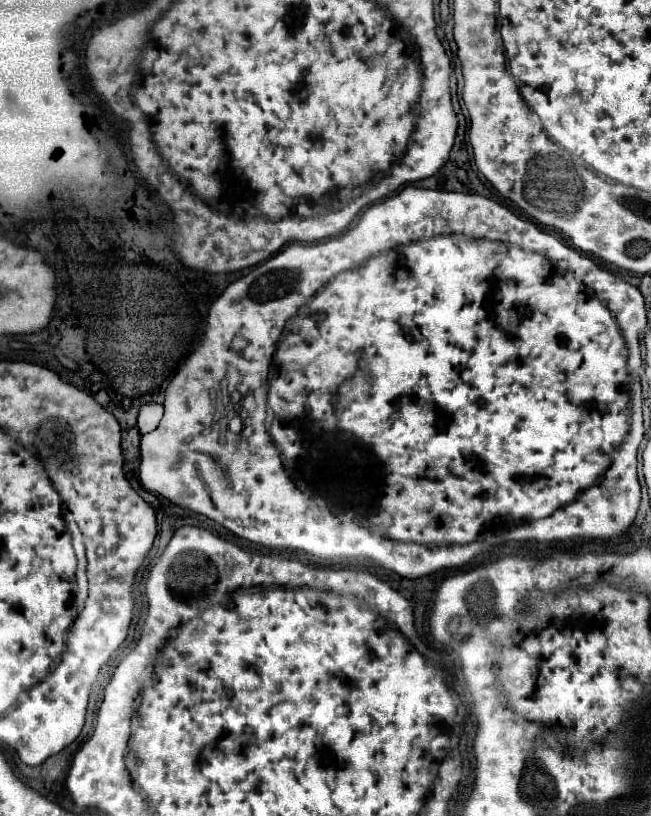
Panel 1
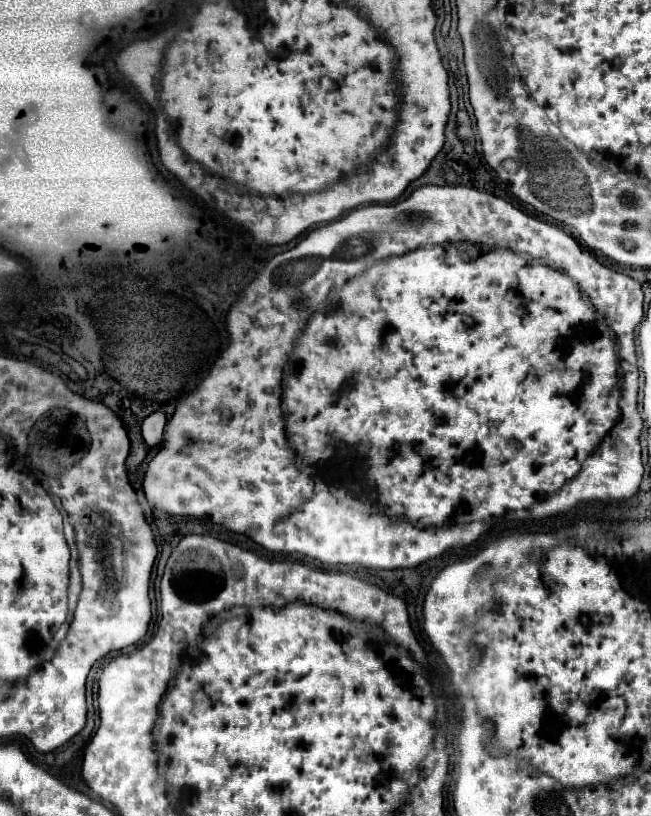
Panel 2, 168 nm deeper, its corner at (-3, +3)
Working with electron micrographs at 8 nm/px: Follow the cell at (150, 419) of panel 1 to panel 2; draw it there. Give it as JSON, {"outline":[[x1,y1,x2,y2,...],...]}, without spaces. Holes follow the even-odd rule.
{"outline":[[154,411,154,413,150,413,144,419,144,423,142,423,142,437,148,443,148,447,156,447,160,443,164,425,166,425,166,413,164,411]]}

